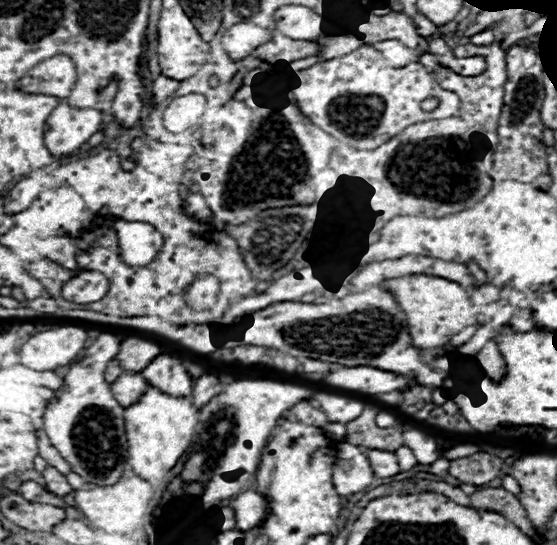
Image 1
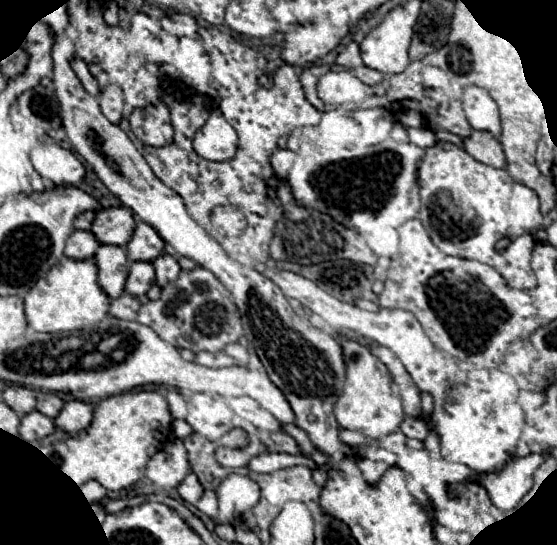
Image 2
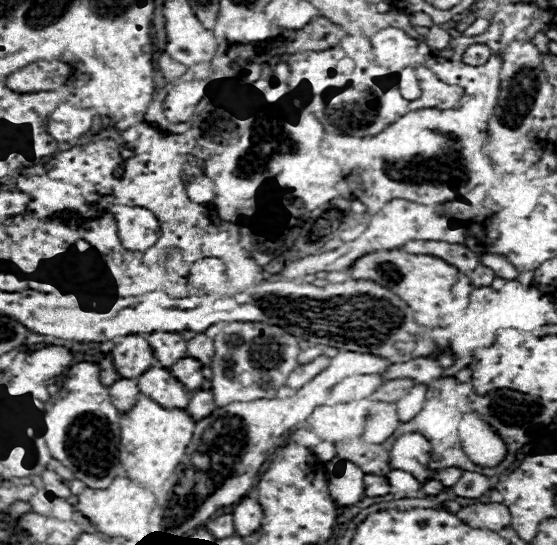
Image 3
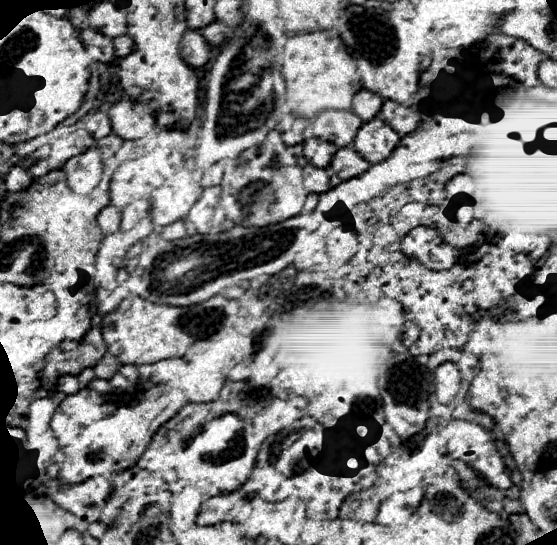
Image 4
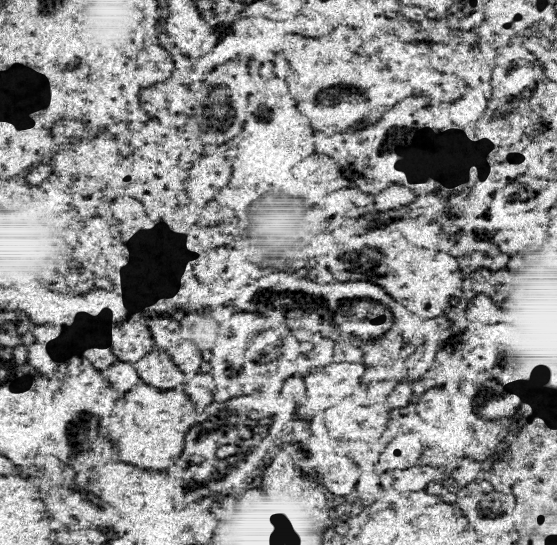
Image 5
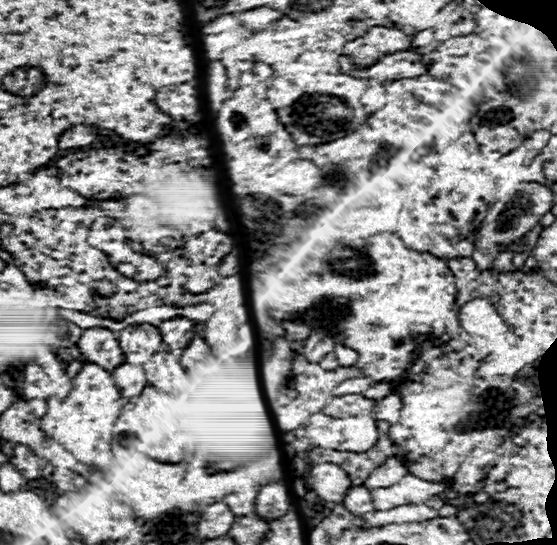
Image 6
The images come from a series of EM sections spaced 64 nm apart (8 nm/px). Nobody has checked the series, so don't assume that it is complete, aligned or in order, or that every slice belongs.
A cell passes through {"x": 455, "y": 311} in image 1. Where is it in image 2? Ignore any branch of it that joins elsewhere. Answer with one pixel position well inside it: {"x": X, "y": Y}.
{"x": 370, "y": 404}

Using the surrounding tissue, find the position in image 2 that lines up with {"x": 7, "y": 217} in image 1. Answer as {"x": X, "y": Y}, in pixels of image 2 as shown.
{"x": 151, "y": 26}

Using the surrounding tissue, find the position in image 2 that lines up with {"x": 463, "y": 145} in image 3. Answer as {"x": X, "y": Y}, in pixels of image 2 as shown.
{"x": 497, "y": 322}

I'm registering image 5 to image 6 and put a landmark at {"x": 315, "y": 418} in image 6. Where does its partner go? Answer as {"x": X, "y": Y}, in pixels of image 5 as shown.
{"x": 328, "y": 417}

